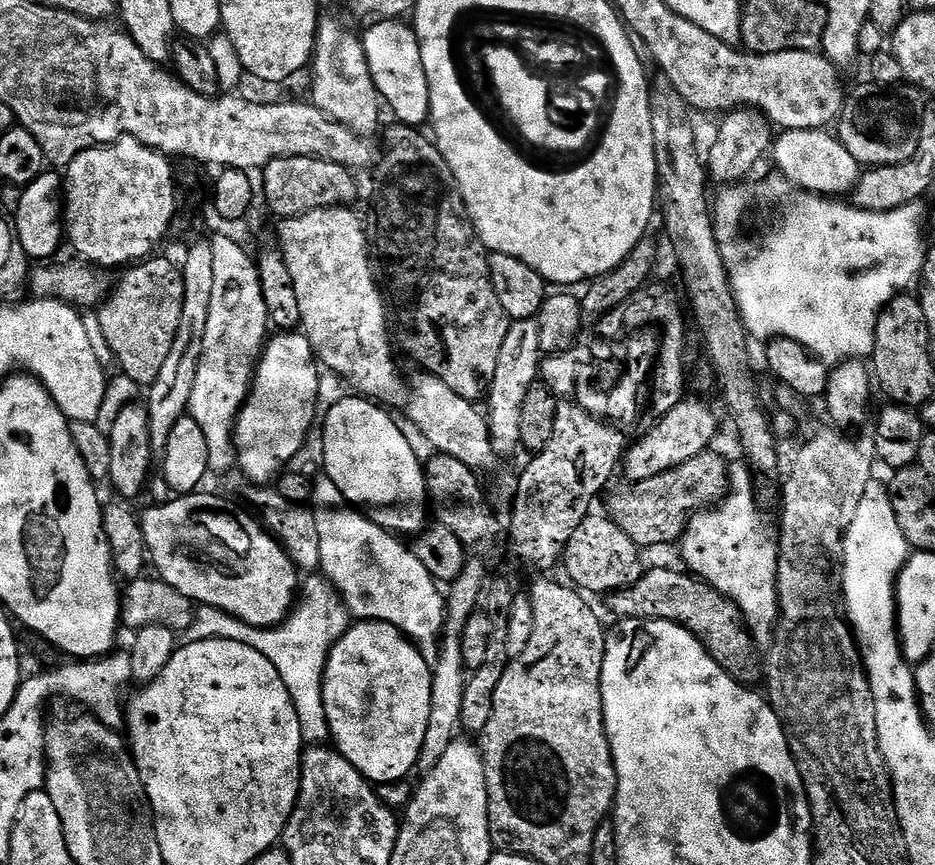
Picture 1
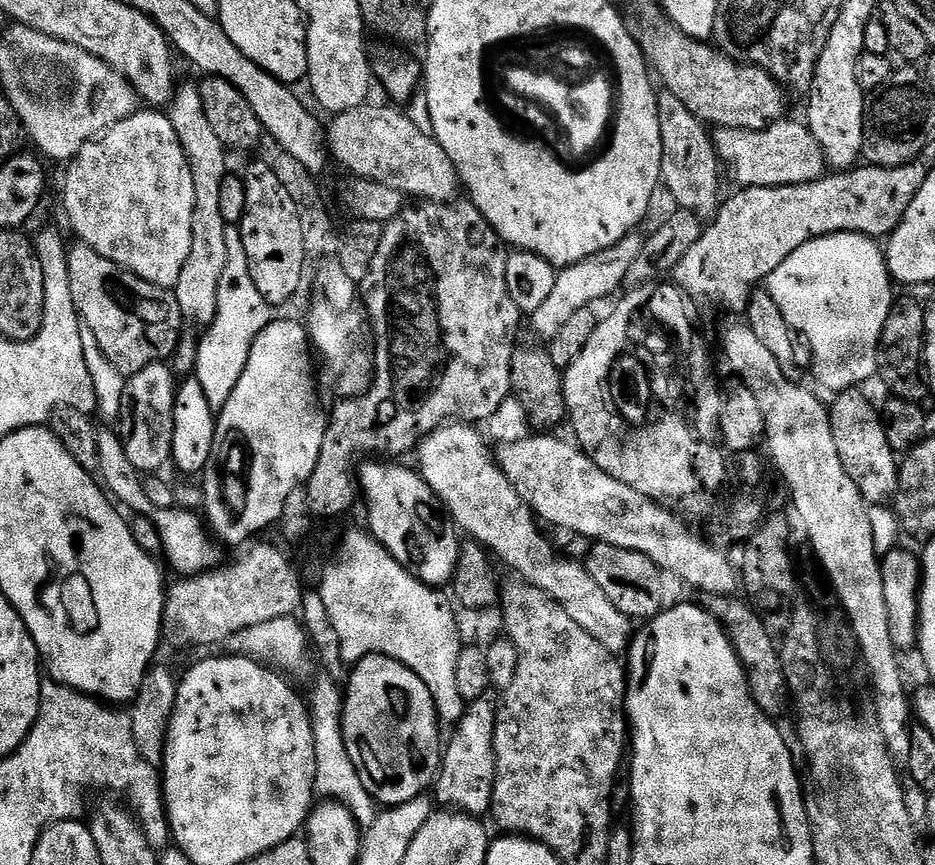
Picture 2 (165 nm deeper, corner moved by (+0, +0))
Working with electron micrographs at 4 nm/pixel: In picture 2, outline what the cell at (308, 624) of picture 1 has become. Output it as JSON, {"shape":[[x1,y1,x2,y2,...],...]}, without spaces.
{"shape":[[321,675,321,680,306,696,312,717,312,733,314,734,314,762,316,763,316,790,321,797,336,800,346,805,350,814,354,814,357,824,367,826,375,822,378,815,376,800,362,786,362,778,358,778,358,770,354,762,350,762,350,750,346,750,346,738,342,730,342,714,344,713,344,694,341,685,334,683,328,675]]}

